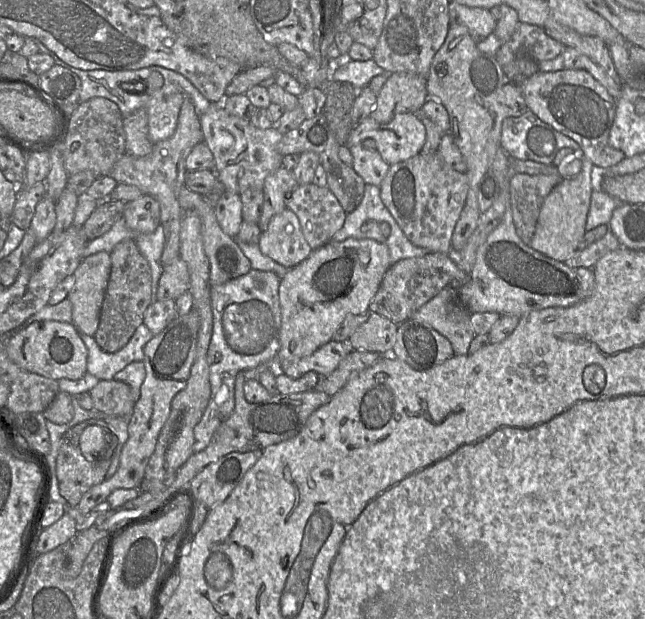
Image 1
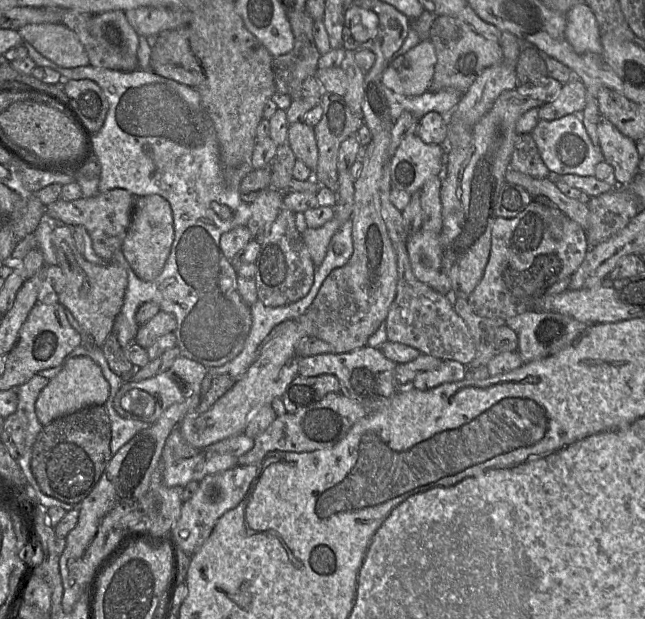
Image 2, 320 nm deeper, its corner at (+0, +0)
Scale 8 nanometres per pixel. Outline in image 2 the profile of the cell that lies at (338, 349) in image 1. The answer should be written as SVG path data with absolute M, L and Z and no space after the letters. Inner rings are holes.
M365 345L347 353L330 352L301 357L298 363L298 374L303 377L322 374L336 376L340 393L360 403L369 413L381 409L400 390L395 378L396 365L395 362L387 359L380 349Z

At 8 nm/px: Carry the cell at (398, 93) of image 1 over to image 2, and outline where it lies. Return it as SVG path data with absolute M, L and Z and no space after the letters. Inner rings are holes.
M380 131L363 149L362 168L354 183L353 254L347 264L330 272L306 311L315 325L314 336L327 342L332 353L347 353L367 345L369 337L386 320L396 296L397 255L382 218L380 197L380 182L390 142L391 131Z

